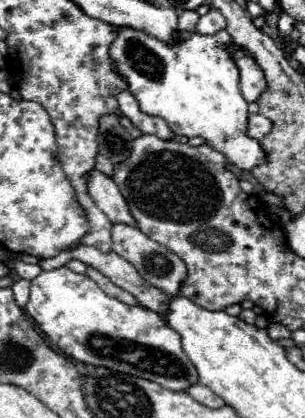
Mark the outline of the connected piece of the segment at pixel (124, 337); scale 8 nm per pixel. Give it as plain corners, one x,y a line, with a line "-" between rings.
68,267
42,271
32,279
26,313
64,355
76,361
150,379
170,391
186,391
198,383
198,371
184,355
180,335
158,313
108,297
92,279

